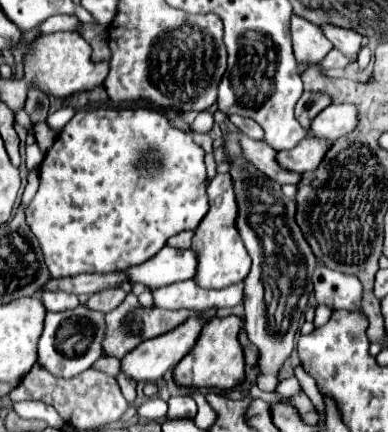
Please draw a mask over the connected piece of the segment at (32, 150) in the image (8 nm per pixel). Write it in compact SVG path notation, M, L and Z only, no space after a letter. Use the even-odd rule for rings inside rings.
M36 143L26 145L26 167L36 169L40 163L42 163L42 153L40 153L38 145Z

